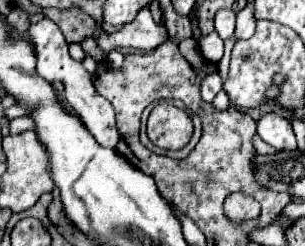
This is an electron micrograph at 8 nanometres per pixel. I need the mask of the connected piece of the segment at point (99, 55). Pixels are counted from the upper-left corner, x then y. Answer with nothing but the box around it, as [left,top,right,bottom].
[82,38,108,62]

